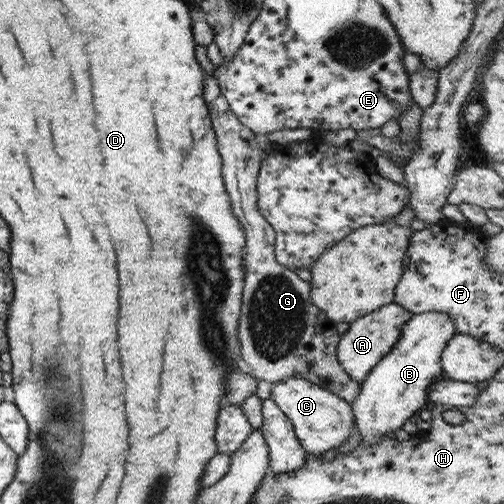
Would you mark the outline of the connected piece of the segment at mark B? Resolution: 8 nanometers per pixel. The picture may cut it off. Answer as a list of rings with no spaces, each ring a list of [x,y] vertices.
[[[441,312],[412,314],[401,326],[401,336],[393,348],[373,366],[361,382],[357,396],[350,402],[360,442],[372,447],[377,438],[393,436],[403,423],[416,419],[421,406],[425,404],[427,388],[443,377],[441,351],[454,334],[455,326],[449,320],[449,314]]]

